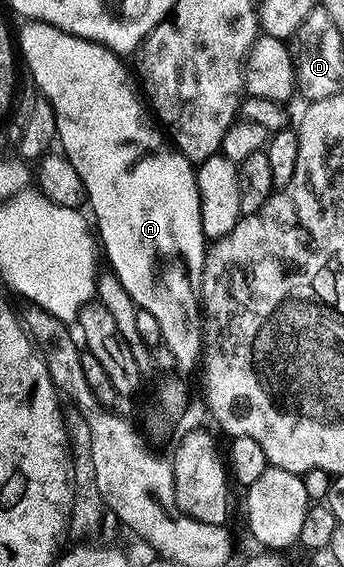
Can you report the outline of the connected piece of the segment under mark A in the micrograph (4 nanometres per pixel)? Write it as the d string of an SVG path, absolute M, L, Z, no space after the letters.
M26 20L23 23L23 28L16 32L16 48L20 53L20 60L27 64L30 67L30 72L34 75L34 84L40 90L41 95L45 96L46 100L49 101L52 106L52 110L54 111L54 117L56 118L56 130L58 131L57 143L62 144L61 151L64 153L67 160L72 162L72 166L76 166L76 174L80 174L80 182L84 182L84 186L86 187L86 199L88 201L88 208L91 208L94 211L94 216L98 219L98 228L96 224L96 236L100 241L100 248L106 251L106 258L104 254L104 260L107 260L109 271L114 273L116 278L120 278L120 286L124 286L124 290L128 290L128 294L132 298L132 302L137 304L139 309L143 312L148 312L150 314L155 315L156 320L160 322L160 328L162 330L162 344L164 348L167 348L170 351L170 356L174 359L174 364L178 368L194 368L197 369L200 364L200 355L202 348L202 310L200 307L200 289L202 287L202 271L204 270L204 262L206 261L206 250L208 247L208 241L206 239L206 235L204 234L204 226L200 222L200 190L198 189L198 173L196 171L195 165L191 164L188 158L184 158L184 154L179 152L177 148L174 147L173 143L164 135L163 129L159 127L157 123L152 119L151 113L148 111L147 105L144 103L143 97L140 95L139 85L136 83L135 77L132 75L131 69L130 72L128 69L122 65L123 57L119 55L119 53L113 52L111 48L106 48L102 44L97 44L96 42L92 42L91 40L85 40L84 38L80 38L79 36L73 36L72 34L68 34L64 30L60 30L56 26L52 26L48 22L44 22L43 20Z

